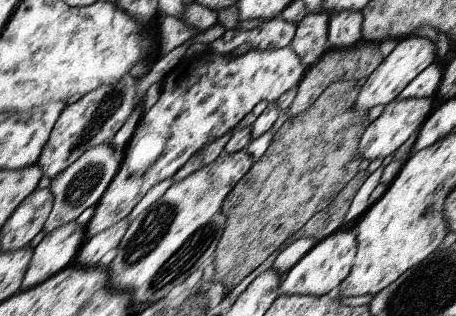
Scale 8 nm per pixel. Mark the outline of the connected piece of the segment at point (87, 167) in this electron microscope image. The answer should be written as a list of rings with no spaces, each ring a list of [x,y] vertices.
[[[104,142],[86,150],[72,165],[64,168],[56,177],[51,179],[53,206],[44,224],[44,233],[50,233],[57,227],[66,225],[76,218],[90,205],[96,205],[104,195],[106,188],[112,183],[118,173],[122,154],[115,150],[110,142]]]

